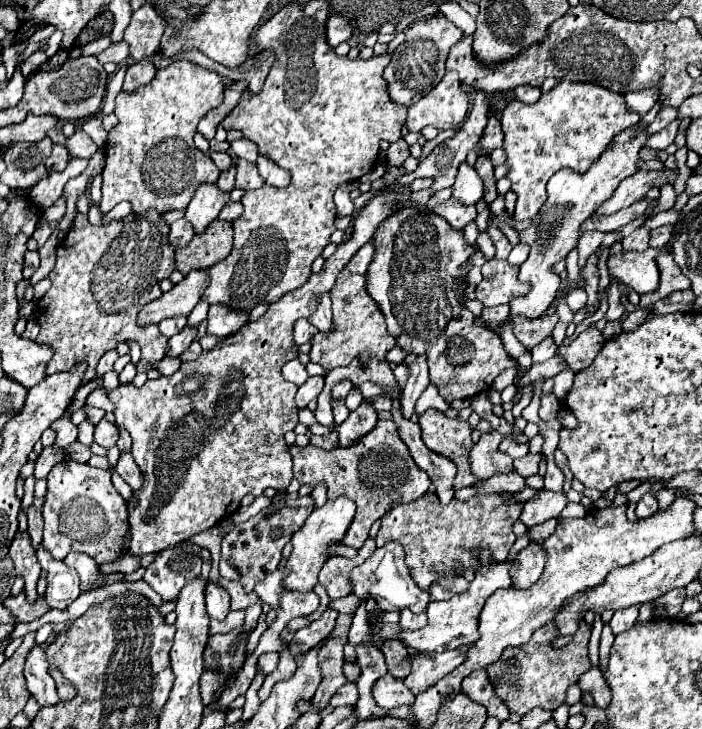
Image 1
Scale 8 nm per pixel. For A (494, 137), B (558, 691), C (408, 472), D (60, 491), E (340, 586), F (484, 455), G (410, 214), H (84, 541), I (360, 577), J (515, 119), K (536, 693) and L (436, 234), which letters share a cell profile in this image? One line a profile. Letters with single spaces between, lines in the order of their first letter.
A
B K
C
D H
E
F
G L
I
J

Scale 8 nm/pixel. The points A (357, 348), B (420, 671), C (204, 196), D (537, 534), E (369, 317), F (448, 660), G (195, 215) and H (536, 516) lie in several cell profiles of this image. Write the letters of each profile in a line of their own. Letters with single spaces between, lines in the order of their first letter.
A E
B F
C G
D
H

